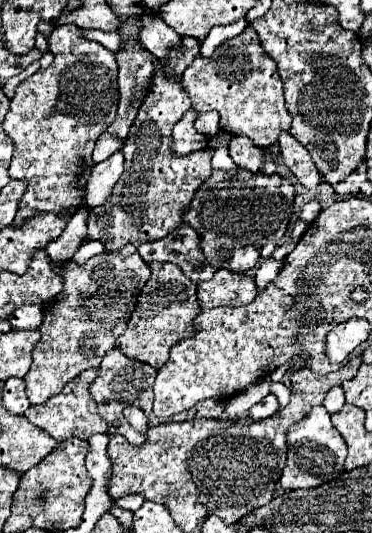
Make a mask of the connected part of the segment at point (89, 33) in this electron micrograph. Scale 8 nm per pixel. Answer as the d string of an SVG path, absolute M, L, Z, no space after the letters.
M83 30L83 36L87 38L87 40L95 40L95 42L99 42L99 44L103 44L107 50L111 50L111 52L117 52L119 50L119 46L121 46L121 38L119 38L119 34L117 32L101 32L101 30Z

